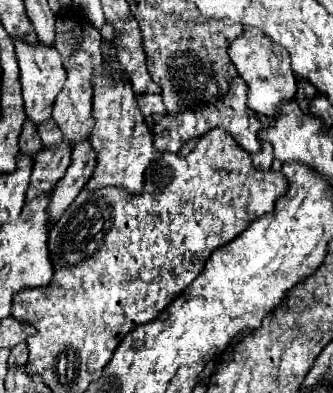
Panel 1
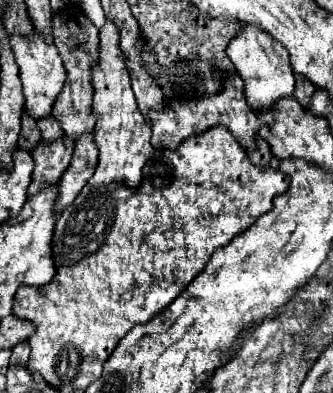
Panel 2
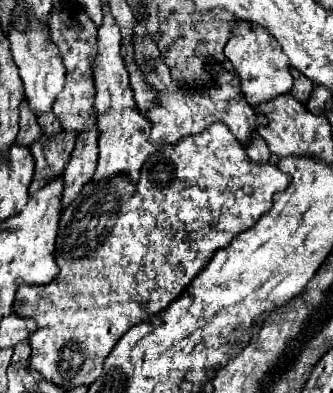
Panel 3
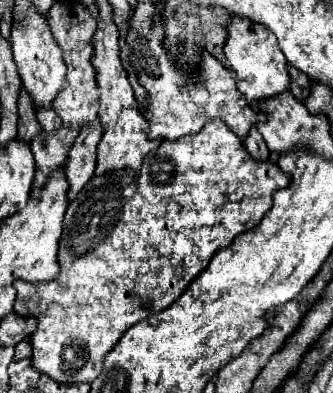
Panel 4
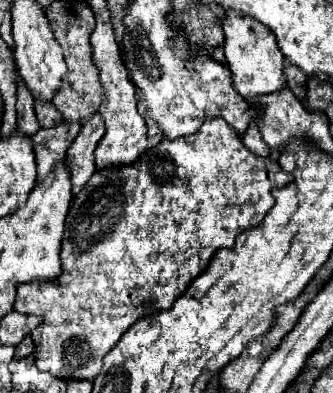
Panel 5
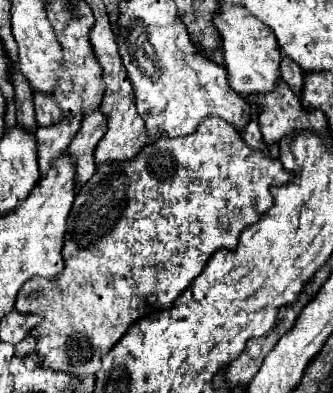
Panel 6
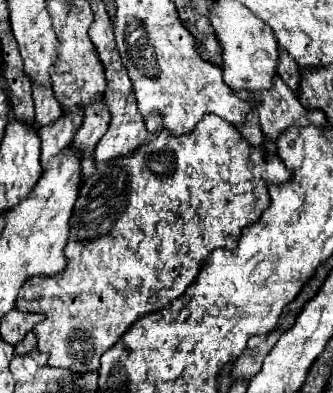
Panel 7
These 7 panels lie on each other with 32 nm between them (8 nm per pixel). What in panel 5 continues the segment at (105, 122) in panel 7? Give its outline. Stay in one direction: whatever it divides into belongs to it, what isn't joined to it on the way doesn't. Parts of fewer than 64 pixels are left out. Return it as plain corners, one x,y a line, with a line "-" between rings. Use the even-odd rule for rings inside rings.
96,112
92,118
82,122
82,130
74,138
72,146
68,148
68,164
72,168
72,192
80,192
80,188
90,180
90,176
96,172
94,166
94,150
100,138
104,136
104,120

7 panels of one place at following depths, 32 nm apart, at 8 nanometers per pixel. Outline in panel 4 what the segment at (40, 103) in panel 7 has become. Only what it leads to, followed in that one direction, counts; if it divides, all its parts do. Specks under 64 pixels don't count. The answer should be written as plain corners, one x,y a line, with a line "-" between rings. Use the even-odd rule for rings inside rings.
36,108
36,118
40,120
42,130
60,128
60,124
62,124
62,120
58,118
56,112
52,112
52,108

